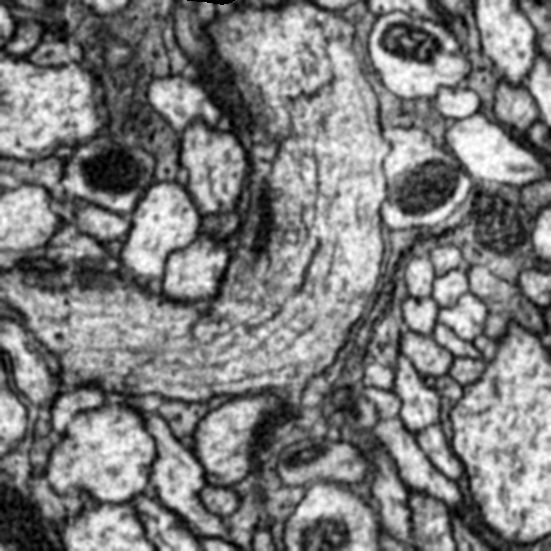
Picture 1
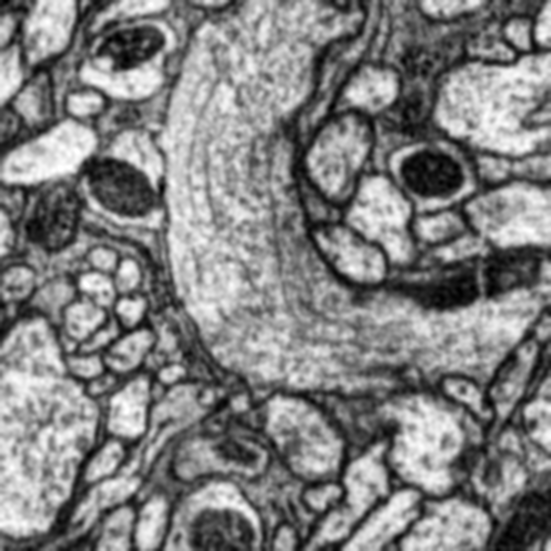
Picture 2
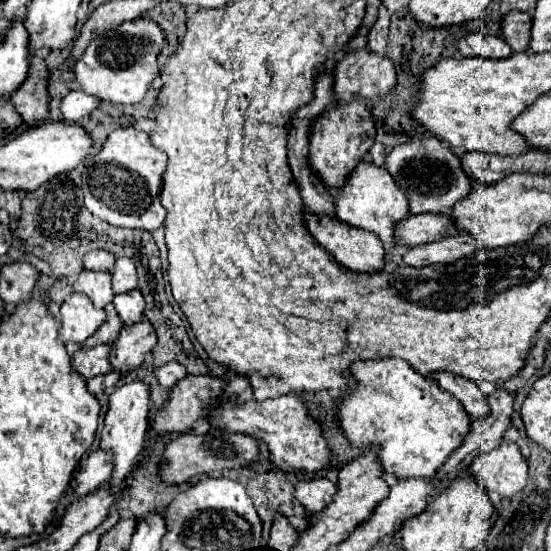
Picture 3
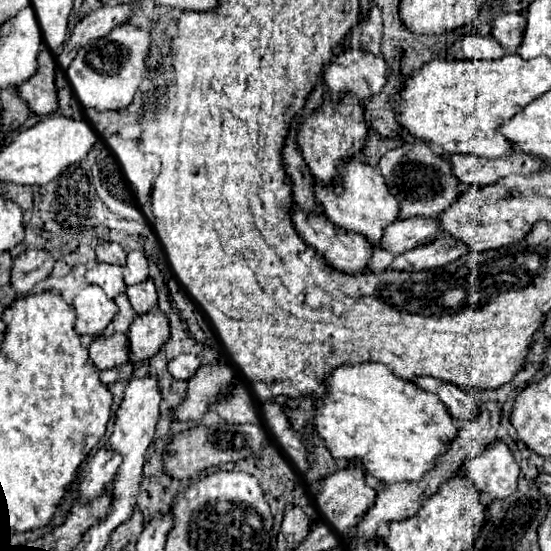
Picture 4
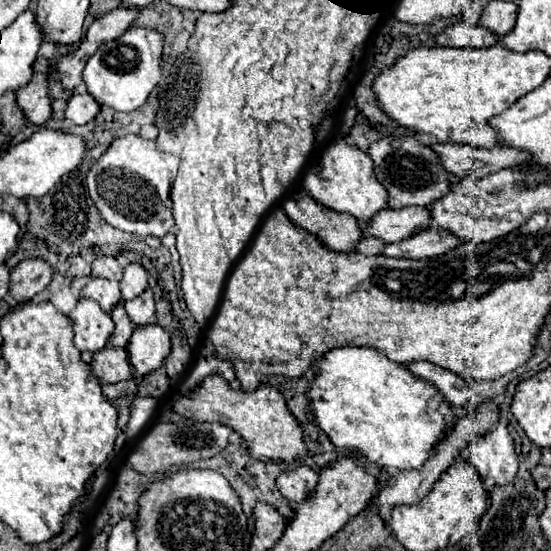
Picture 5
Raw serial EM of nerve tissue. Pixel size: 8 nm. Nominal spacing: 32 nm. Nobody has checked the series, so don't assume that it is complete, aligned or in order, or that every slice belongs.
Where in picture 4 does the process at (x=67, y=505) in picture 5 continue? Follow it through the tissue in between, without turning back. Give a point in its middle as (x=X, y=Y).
(x=32, y=420)

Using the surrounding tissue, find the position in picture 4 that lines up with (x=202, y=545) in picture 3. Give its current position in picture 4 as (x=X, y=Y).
(x=213, y=539)

